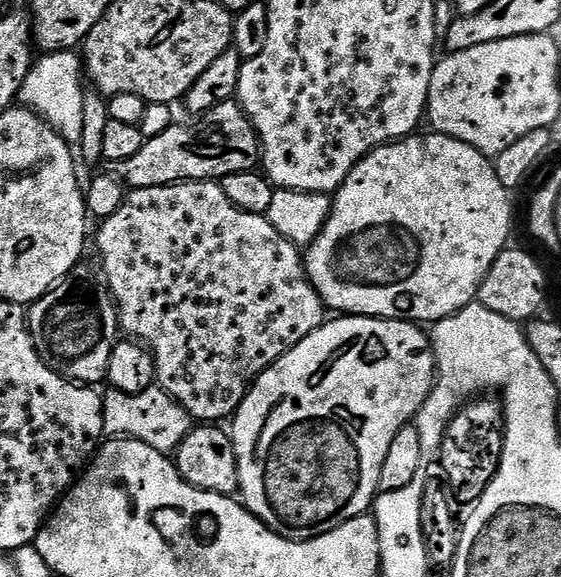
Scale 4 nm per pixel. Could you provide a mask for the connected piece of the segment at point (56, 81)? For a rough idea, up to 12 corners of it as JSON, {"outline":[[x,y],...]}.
{"outline":[[78,51],[32,63],[18,103],[67,143],[81,138],[85,69]]}

